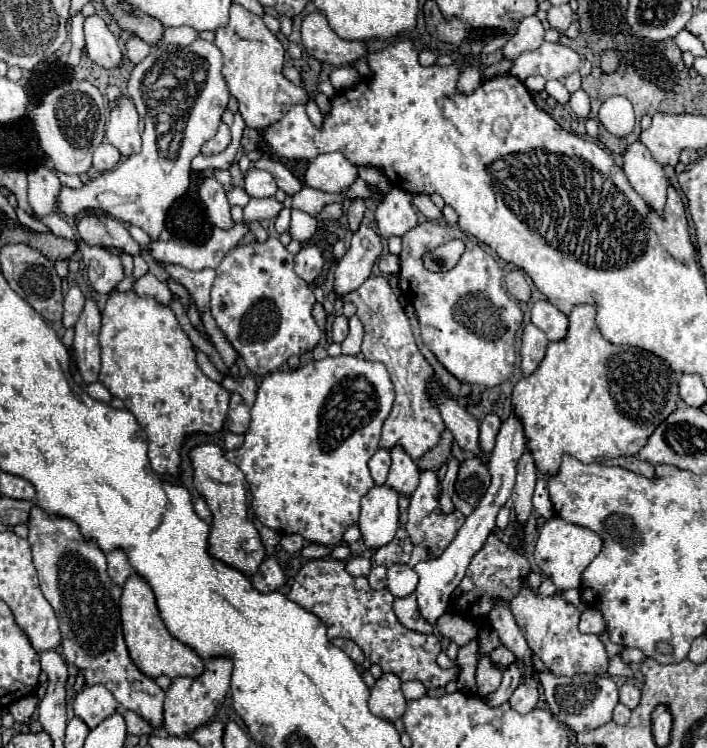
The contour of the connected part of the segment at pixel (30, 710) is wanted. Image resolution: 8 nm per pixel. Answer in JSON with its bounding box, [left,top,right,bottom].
[8,694,42,732]

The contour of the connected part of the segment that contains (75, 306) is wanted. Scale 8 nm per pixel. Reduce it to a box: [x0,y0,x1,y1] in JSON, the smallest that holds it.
[62,286,84,328]

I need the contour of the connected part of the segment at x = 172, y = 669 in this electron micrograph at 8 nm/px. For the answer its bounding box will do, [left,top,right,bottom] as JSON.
[120,572,204,678]

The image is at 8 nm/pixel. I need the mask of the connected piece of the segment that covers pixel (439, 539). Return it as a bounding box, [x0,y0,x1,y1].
[406,470,464,556]

